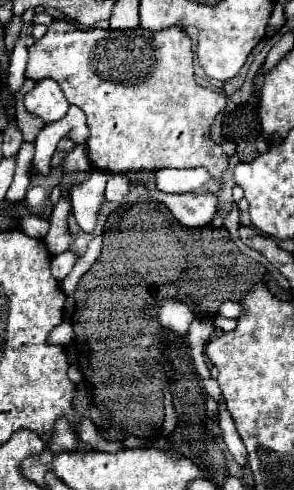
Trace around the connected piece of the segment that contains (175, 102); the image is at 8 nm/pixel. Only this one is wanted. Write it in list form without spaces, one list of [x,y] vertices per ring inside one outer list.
[[[53,21],[47,35],[29,47],[27,77],[31,79],[55,79],[67,101],[77,105],[87,115],[91,129],[89,159],[95,169],[111,173],[125,173],[131,169],[165,169],[165,167],[205,167],[215,179],[227,167],[227,157],[221,145],[211,139],[211,125],[215,117],[225,109],[227,95],[197,85],[193,77],[193,45],[191,37],[181,27],[169,27],[161,31],[129,29],[79,29],[69,21]]]

